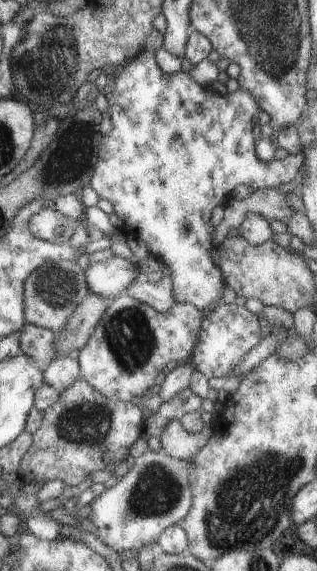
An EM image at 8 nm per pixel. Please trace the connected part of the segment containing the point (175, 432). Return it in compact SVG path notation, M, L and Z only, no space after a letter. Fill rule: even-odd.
M176 419L170 421L159 436L161 450L168 457L186 459L192 457L211 436L211 428L204 426L195 434L186 433Z

